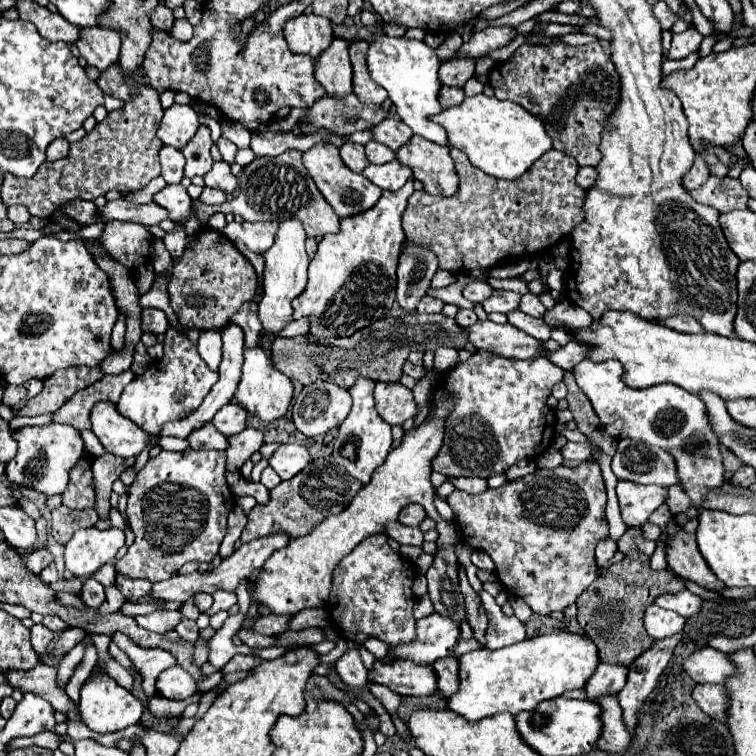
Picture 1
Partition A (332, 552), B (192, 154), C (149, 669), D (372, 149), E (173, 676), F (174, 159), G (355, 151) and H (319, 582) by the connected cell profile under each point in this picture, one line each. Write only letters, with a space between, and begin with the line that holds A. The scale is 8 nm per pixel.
A H
B
C
D
E
F
G

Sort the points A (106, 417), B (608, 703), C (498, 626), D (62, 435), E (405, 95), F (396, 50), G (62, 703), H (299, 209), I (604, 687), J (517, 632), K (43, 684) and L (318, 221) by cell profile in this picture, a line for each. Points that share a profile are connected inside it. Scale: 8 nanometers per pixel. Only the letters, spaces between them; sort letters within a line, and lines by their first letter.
A
B
C J
D
E F
G K
H L
I

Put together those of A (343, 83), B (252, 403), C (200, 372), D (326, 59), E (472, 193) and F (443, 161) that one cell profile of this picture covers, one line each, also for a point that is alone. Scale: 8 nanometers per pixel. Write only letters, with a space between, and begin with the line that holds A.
A D
B
C
E
F

